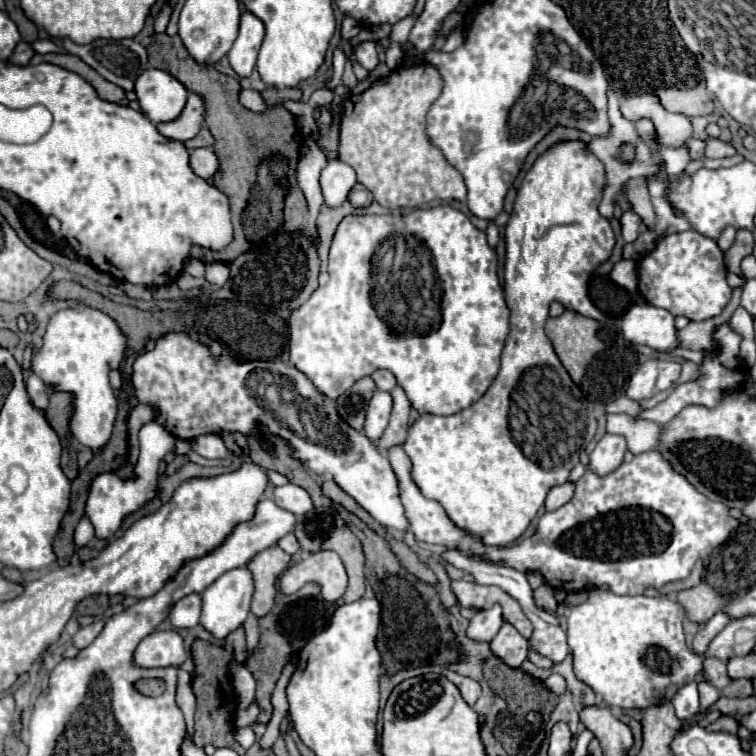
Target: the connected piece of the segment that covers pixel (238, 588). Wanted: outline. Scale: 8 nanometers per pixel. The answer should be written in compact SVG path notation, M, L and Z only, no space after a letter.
M247 567L223 573L215 583L211 583L201 593L201 619L199 619L201 627L207 629L215 639L227 639L247 619L251 595L253 595L253 577Z

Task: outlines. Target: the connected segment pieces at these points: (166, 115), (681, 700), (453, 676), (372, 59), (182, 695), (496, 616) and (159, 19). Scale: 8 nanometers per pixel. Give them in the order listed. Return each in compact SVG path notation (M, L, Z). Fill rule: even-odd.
M145 69L135 81L141 111L153 121L173 121L187 103L187 89L161 69Z
M689 683L685 687L681 687L675 697L673 697L673 707L675 707L675 715L679 719L691 719L699 713L699 691L697 691L697 683Z
M443 669L441 675L445 675L451 683L457 685L457 689L461 691L461 697L467 701L467 705L475 705L475 701L477 701L479 695L481 695L481 687L479 687L477 681L473 681L473 679L469 679L469 677L461 677L461 675L457 675L457 673L451 671L451 669Z
M363 41L357 45L355 49L355 57L359 61L361 67L365 67L367 71L373 71L377 67L377 51L375 51L375 43L373 41Z
M179 669L179 685L177 685L177 705L185 715L187 733L193 737L193 713L195 713L195 695L191 691L191 675L183 669Z
M493 605L491 609L481 609L477 615L471 619L467 635L477 641L491 641L497 631L503 625L503 615L501 615L501 605Z
M167 3L167 5L163 5L163 9L159 11L159 15L155 17L155 31L157 31L157 33L163 33L163 31L165 31L167 23L169 23L169 17L171 17L171 5Z

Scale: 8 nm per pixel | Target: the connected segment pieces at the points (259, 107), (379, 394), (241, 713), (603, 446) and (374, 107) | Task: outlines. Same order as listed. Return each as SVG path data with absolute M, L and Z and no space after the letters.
M241 89L239 91L239 103L251 111L263 111L265 109L265 103L263 103L259 91L253 91L253 89Z
M375 391L367 409L367 419L365 419L365 435L371 441L377 441L383 431L387 429L389 415L391 415L391 393L387 391Z
M253 703L253 705L249 705L249 709L235 709L231 719L233 719L235 727L247 727L257 721L257 715L259 715L259 707Z
M607 433L597 447L591 451L589 455L589 465L587 469L591 469L593 473L599 473L601 477L607 473L613 473L621 463L623 463L623 455L627 451L627 443L621 435L611 435Z
M431 65L417 67L401 67L391 73L387 79L377 81L371 89L361 95L351 95L343 103L343 119L341 119L341 145L339 159L351 165L357 173L357 181L365 185L375 201L383 207L419 207L425 201L433 199L459 199L465 201L467 187L463 175L445 161L443 153L431 145L425 135L425 115L431 103L441 93L441 75Z

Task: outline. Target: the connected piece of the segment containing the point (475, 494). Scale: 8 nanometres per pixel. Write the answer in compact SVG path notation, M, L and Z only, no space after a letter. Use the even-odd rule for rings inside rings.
M567 141L567 143L559 143L555 147L551 147L547 153L543 153L535 165L527 171L521 187L519 187L519 193L517 193L517 199L515 199L515 207L513 207L513 213L505 225L505 243L507 243L507 257L505 257L505 301L507 301L507 307L511 311L511 317L509 317L509 335L507 335L507 341L505 341L505 347L503 347L503 353L501 353L501 367L499 367L499 373L497 377L493 379L491 387L487 389L487 393L473 405L469 405L467 409L461 409L459 413L455 415L447 415L447 417L441 417L441 415L431 415L431 413L425 413L425 415L419 415L419 419L409 427L409 437L403 445L405 453L409 455L411 459L411 479L415 481L415 485L421 489L421 493L427 497L427 499L433 499L437 503L443 505L443 509L447 511L447 515L451 517L451 521L481 537L481 541L485 545L495 545L495 547L507 547L511 545L513 541L517 541L523 531L529 527L529 523L533 521L533 517L537 515L537 511L543 507L543 501L547 497L547 493L555 487L555 485L563 485L567 483L569 479L569 473L571 469L579 463L579 451L581 447L587 447L595 435L595 429L597 429L597 419L595 419L595 413L593 413L593 403L587 401L581 393L581 389L571 381L569 373L565 371L565 367L561 365L553 345L549 343L549 339L545 337L545 331L543 331L543 325L545 325L545 319L549 315L549 305L551 301L559 301L565 309L579 309L581 315L589 317L597 311L599 319L603 319L603 313L591 303L589 295L587 295L587 281L591 277L591 273L601 265L605 263L611 253L613 253L613 247L615 247L615 235L613 235L613 229L611 229L611 223L607 219L603 219L597 211L599 203L601 203L601 193L603 193L603 185L605 185L605 169L603 169L603 163L585 151L585 145L581 141Z

